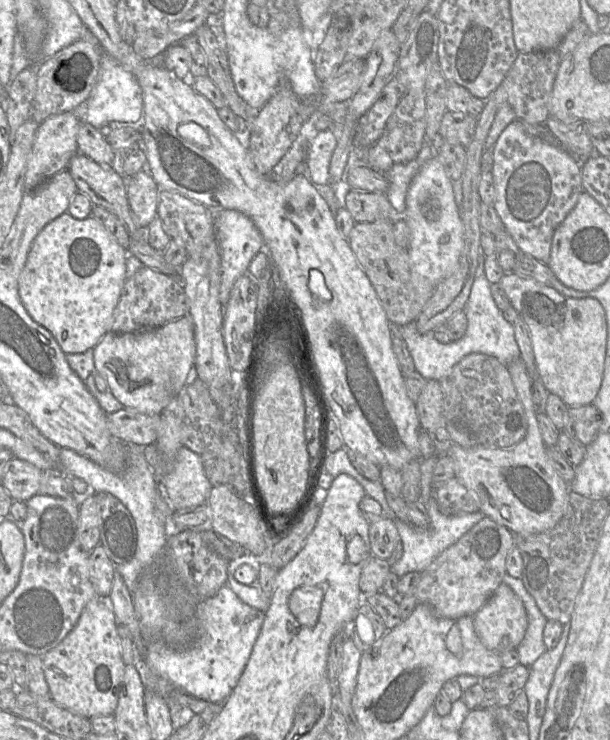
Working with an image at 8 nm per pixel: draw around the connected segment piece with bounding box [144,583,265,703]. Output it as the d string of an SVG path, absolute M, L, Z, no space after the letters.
M226 583L213 597L203 600L196 606L195 618L198 635L192 646L180 650L168 650L161 646L160 641L149 641L145 644L145 690L159 694L157 680L167 680L173 686L196 698L210 703L223 703L235 688L247 664L264 617L265 612L254 609L242 602Z

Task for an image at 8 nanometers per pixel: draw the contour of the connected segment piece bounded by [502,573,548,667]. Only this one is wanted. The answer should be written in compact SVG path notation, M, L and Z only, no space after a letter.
M506 573L502 583L508 585L513 590L521 599L526 610L528 626L525 636L516 651L519 655L519 664L531 667L547 650L543 642L543 631L548 620L541 613L535 600L526 590L520 578L513 578Z

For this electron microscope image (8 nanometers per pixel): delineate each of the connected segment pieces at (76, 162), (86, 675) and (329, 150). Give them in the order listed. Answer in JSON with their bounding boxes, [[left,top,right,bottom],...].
[[66,152,145,239],[42,597,125,720],[307,129,337,185]]

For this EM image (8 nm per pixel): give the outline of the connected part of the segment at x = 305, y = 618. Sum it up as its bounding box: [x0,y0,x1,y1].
[289,586,323,627]

